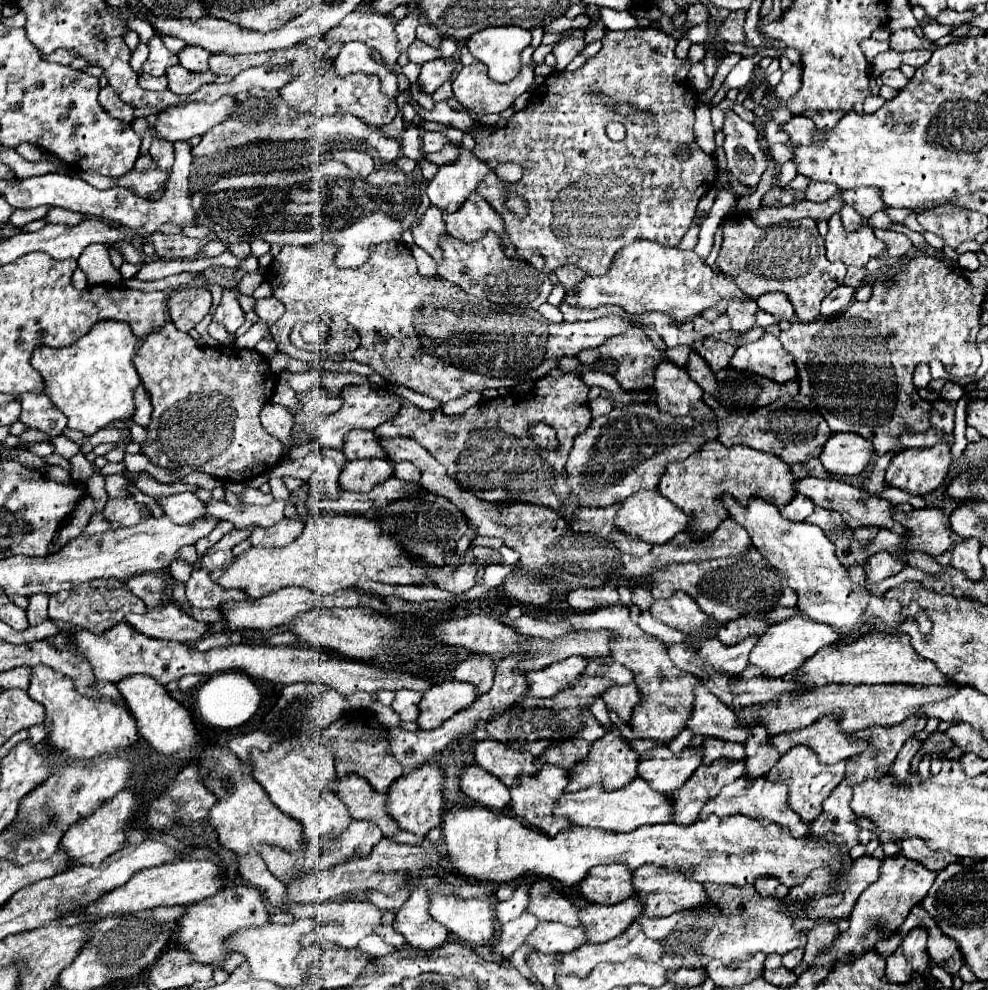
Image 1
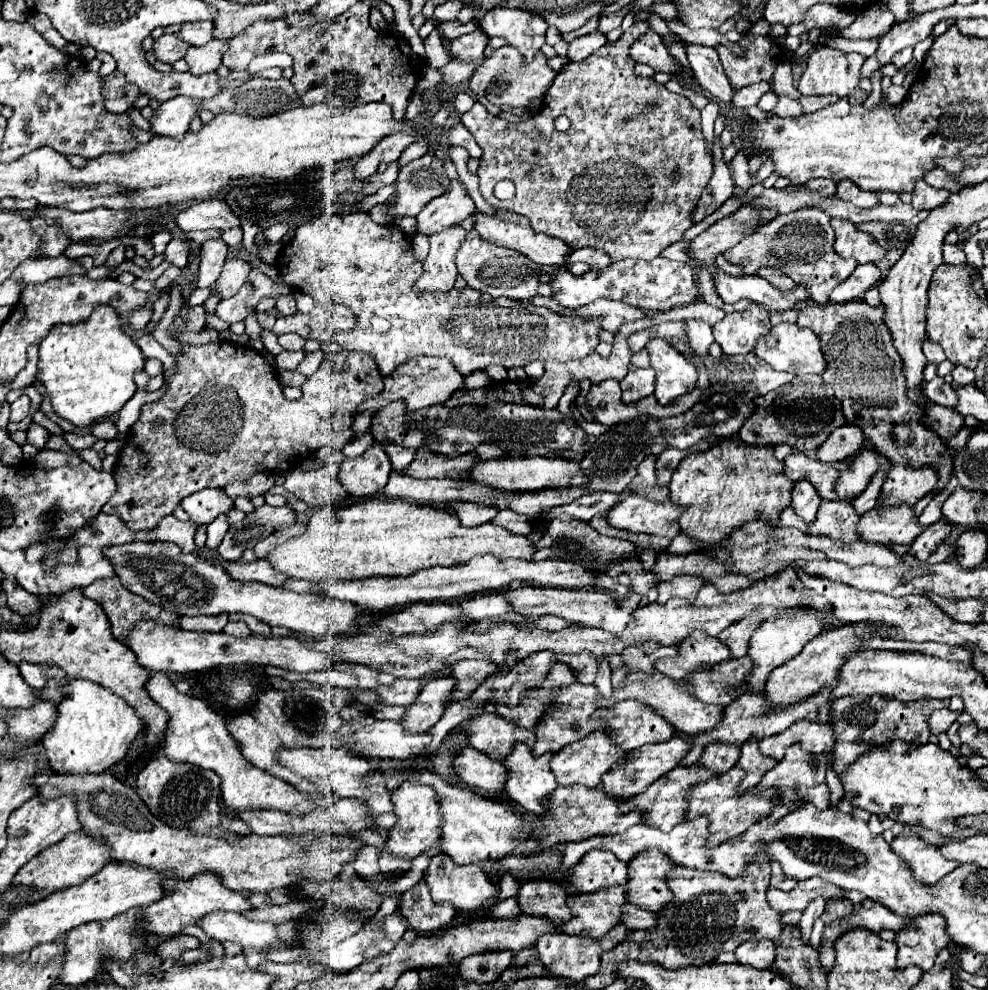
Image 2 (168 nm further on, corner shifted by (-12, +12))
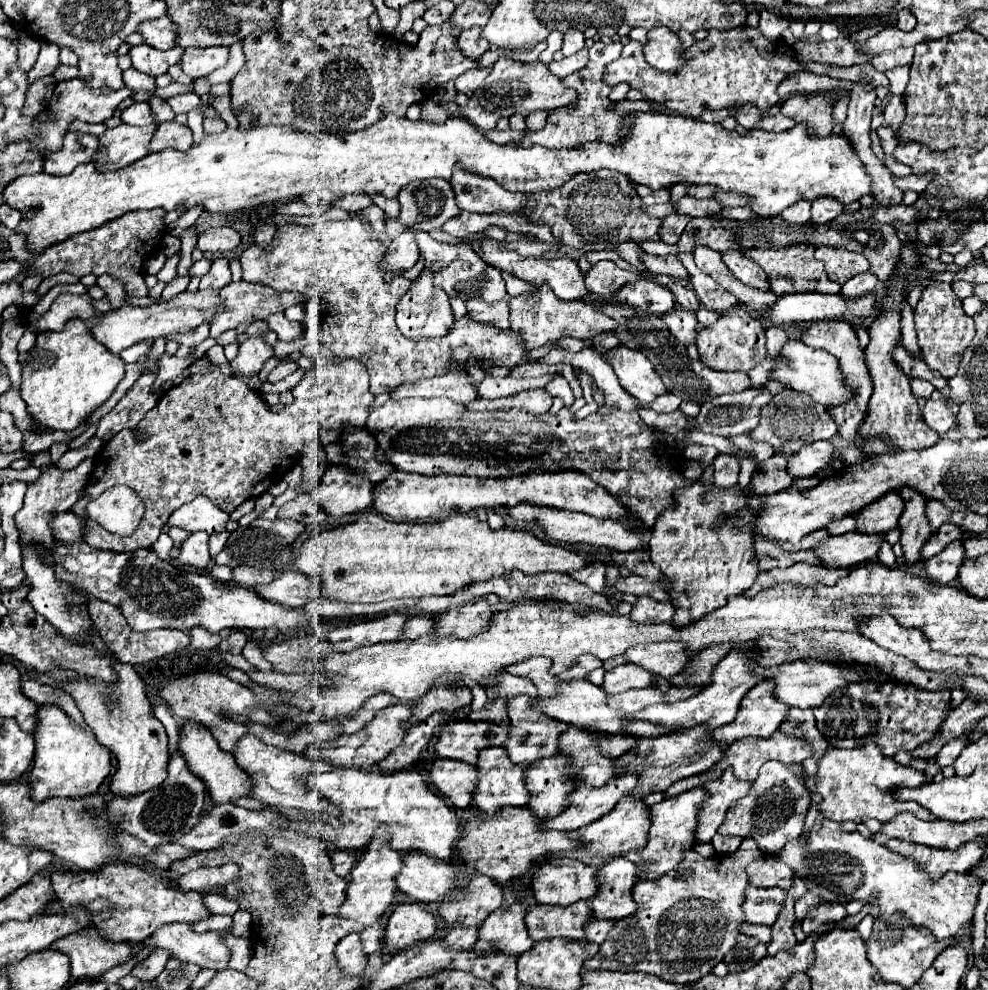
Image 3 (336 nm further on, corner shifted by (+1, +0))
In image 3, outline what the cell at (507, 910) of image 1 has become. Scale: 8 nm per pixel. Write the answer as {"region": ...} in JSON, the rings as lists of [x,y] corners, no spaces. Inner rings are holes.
{"region":[[[452,928],[444,938],[444,944],[460,952],[460,950],[470,950],[476,938],[478,938],[478,928]]]}

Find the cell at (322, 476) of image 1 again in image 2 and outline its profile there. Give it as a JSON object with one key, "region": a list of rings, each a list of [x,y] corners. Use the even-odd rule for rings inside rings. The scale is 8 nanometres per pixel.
{"region":[[[327,462],[315,472],[303,472],[303,470],[291,470],[287,474],[287,480],[283,488],[287,492],[293,492],[301,500],[305,500],[311,508],[315,506],[327,506],[327,504],[339,504],[349,494],[337,480],[339,464]]]}

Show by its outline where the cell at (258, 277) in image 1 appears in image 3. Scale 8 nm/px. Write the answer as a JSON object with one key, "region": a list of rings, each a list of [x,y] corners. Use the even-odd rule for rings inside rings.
{"region":[[[244,280],[232,282],[228,286],[224,286],[220,290],[220,296],[226,300],[226,310],[210,324],[210,338],[218,338],[224,330],[236,328],[242,322],[256,322],[256,320],[266,320],[270,314],[276,312],[284,312],[286,308],[294,306],[294,304],[302,304],[306,302],[304,294],[296,294],[296,292],[276,292],[268,286],[260,286],[260,284],[250,284]]]}

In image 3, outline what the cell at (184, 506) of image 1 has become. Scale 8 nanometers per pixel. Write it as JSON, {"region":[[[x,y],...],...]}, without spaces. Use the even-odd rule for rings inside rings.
{"region":[[[198,496],[190,504],[178,508],[170,516],[168,526],[182,528],[182,530],[186,530],[190,534],[194,534],[198,530],[204,530],[208,534],[216,534],[216,532],[226,530],[226,522],[228,522],[226,512],[216,508],[206,496]]]}

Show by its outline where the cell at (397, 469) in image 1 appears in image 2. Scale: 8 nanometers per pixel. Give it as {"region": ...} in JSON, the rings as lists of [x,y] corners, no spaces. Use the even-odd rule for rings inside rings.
{"region":[[[387,444],[387,446],[383,446],[383,450],[391,456],[393,470],[405,470],[405,468],[415,460],[415,448],[405,448],[405,446]]]}

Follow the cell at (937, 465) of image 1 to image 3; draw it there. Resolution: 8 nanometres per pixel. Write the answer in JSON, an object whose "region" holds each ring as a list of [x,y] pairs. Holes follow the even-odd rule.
{"region":[[[888,492],[866,508],[854,512],[856,530],[862,534],[886,534],[898,528],[898,518],[904,510],[904,500],[898,492]]]}

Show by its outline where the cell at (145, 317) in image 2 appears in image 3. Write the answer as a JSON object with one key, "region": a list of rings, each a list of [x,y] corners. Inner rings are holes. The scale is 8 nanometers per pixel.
{"region":[[[198,290],[198,292],[180,292],[172,300],[160,300],[156,304],[134,308],[134,306],[120,306],[118,310],[110,310],[98,318],[98,322],[90,328],[92,336],[102,342],[112,354],[120,354],[122,350],[130,348],[132,344],[144,338],[160,338],[178,332],[192,332],[196,326],[204,322],[214,322],[214,318],[224,310],[222,298],[214,290]]]}

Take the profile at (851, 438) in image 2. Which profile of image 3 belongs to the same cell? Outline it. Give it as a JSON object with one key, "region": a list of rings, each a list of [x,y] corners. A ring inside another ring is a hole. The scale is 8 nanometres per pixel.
{"region":[[[830,442],[804,444],[798,452],[788,456],[786,470],[794,478],[810,478],[824,470],[826,464],[834,460],[834,448]]]}

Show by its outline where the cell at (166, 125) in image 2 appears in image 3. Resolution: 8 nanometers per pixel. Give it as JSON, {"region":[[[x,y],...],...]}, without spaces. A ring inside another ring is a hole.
{"region":[[[120,124],[116,128],[108,128],[104,134],[98,136],[100,148],[92,162],[100,172],[112,172],[144,158],[148,154],[154,128],[156,124],[150,126]]]}

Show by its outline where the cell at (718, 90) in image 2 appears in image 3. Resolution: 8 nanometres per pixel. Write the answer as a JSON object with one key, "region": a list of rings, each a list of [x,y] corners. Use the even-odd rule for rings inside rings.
{"region":[[[654,26],[648,30],[648,42],[644,46],[644,58],[650,66],[660,70],[674,70],[682,64],[684,48],[676,34],[666,26]]]}

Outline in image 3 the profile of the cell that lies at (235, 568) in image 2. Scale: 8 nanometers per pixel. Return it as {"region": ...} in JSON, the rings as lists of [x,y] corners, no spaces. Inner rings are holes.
{"region":[[[286,570],[278,574],[270,584],[256,586],[258,594],[270,602],[288,606],[288,608],[302,608],[304,604],[322,596],[322,582],[312,576],[304,576],[294,570]]]}

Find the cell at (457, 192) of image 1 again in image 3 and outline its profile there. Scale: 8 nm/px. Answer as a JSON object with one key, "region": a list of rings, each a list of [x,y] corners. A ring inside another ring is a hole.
{"region":[[[410,226],[406,228],[396,240],[392,240],[392,244],[388,246],[384,258],[380,260],[380,268],[388,270],[388,272],[396,272],[396,270],[408,270],[416,264],[416,240],[412,238],[412,232],[420,230],[418,226]]]}

